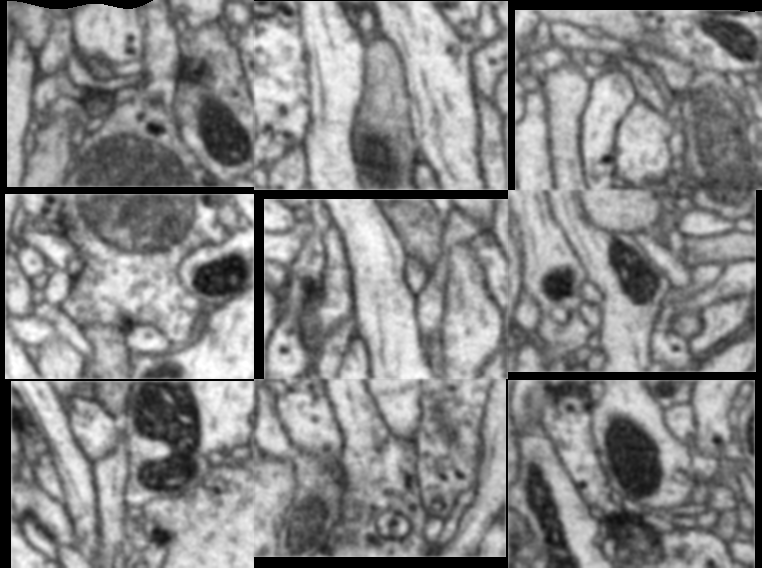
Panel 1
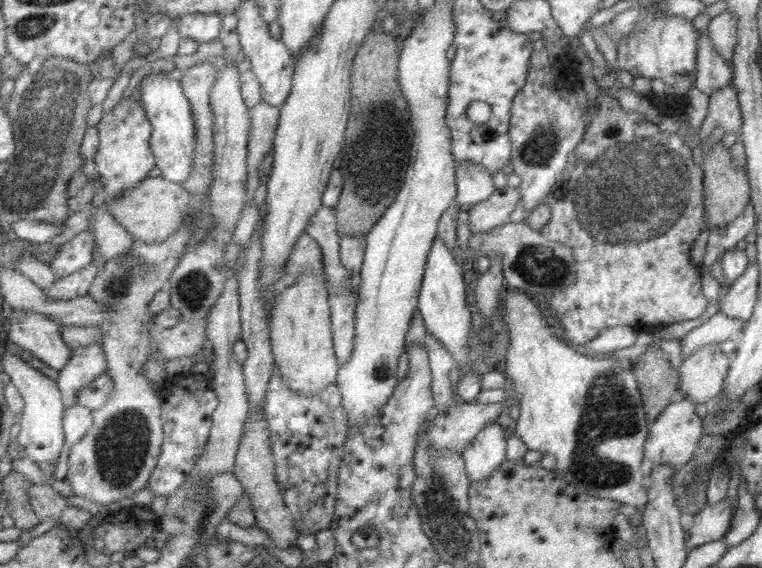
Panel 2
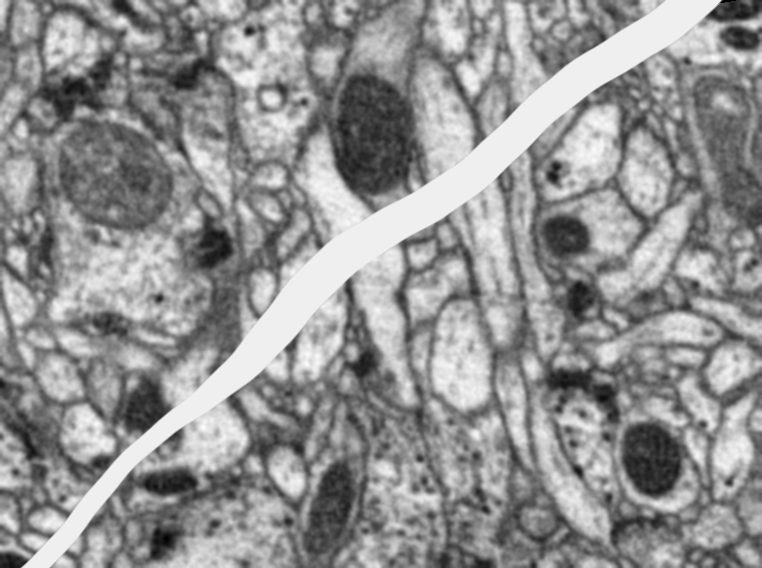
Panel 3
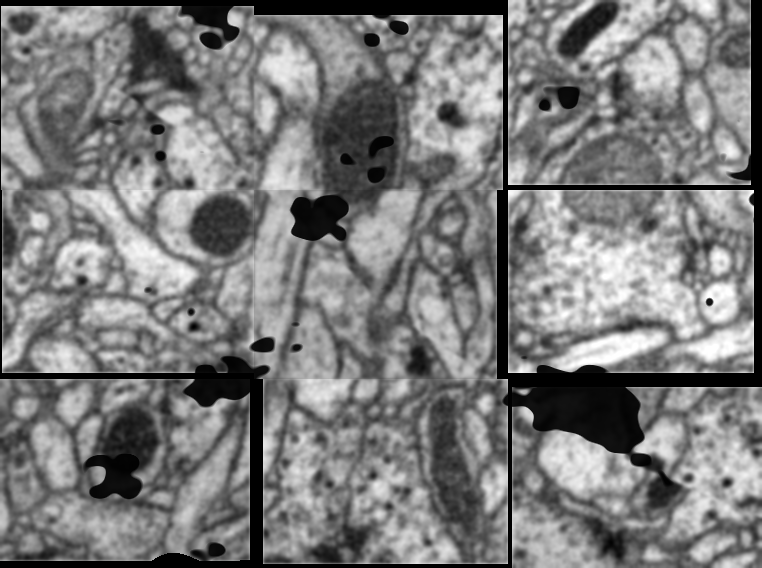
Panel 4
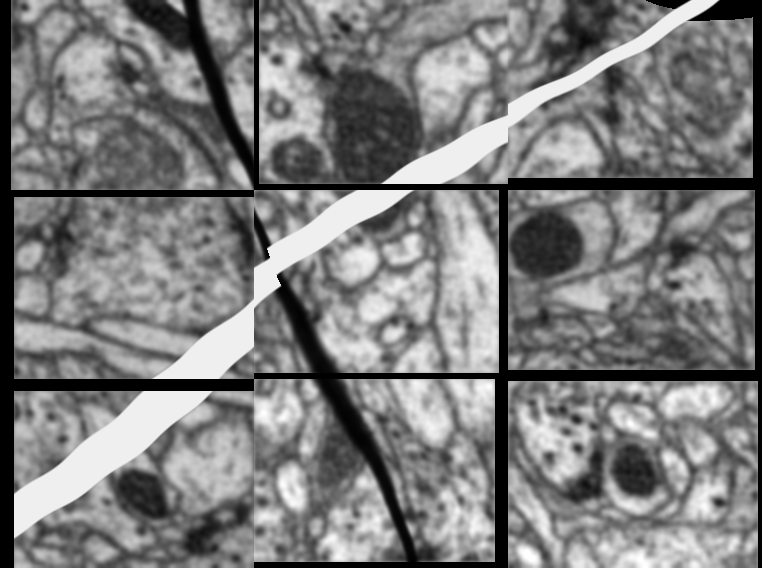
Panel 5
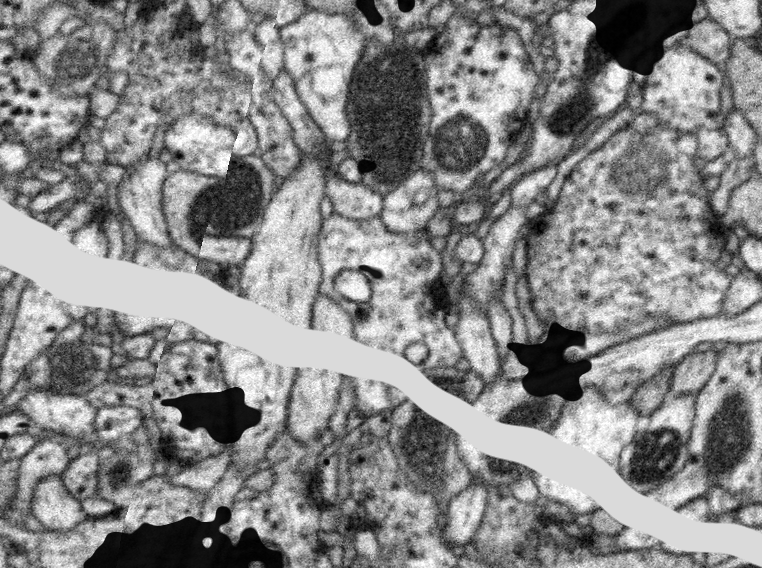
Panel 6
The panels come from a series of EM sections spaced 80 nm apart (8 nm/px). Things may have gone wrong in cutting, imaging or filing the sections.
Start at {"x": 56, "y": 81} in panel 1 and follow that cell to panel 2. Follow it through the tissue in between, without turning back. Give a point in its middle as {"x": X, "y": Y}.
{"x": 723, "y": 112}

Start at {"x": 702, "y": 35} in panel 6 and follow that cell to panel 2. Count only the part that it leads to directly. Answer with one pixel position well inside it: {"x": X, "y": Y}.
{"x": 722, "y": 29}

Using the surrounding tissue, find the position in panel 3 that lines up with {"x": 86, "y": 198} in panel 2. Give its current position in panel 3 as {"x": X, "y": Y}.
{"x": 684, "y": 208}

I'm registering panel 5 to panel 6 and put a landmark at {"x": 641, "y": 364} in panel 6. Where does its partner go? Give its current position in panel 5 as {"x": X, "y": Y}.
{"x": 140, "y": 373}

